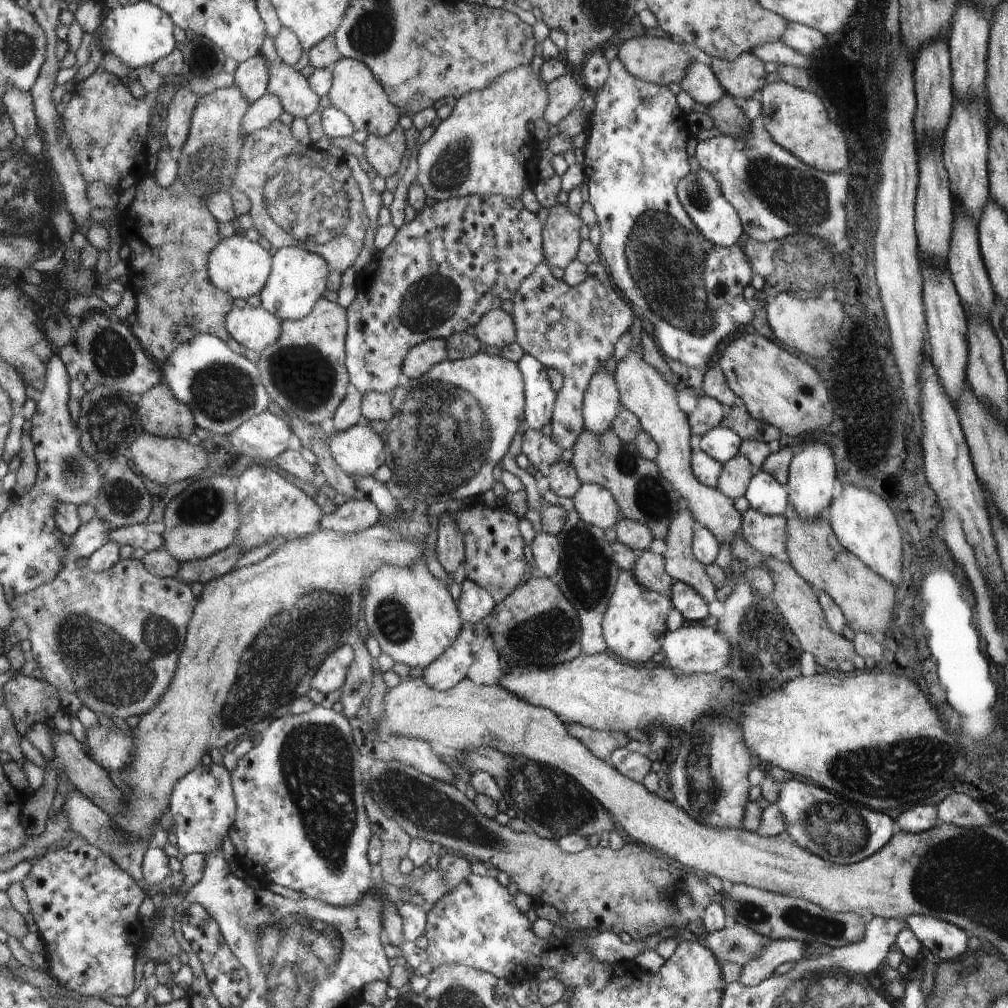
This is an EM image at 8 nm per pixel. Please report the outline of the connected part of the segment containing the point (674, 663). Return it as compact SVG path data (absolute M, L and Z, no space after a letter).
M689 624L674 632L667 631L666 635L662 636L660 650L664 654L664 664L684 675L715 675L718 670L726 668L730 659L729 641L718 632L718 629L702 625Z

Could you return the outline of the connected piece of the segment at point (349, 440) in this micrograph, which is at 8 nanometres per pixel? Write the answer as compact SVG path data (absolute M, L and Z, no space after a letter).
M366 419L359 424L330 436L329 452L338 467L349 476L368 477L376 474L376 470L385 464L384 442L380 436L372 431Z

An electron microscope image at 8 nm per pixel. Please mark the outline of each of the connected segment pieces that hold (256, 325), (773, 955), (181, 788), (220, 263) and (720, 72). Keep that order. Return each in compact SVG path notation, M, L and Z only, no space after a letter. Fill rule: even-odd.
M261 307L234 308L226 322L232 337L246 349L261 352L281 335L281 322Z
M791 939L770 942L756 959L742 967L738 981L748 987L760 984L775 974L776 968L781 964L801 960L804 946L806 944L801 941Z
M202 764L190 772L188 777L179 781L169 812L173 815L173 830L179 837L178 848L182 858L195 853L208 855L222 846L223 839L229 836L237 820L236 800L232 774L228 768L220 764Z
M234 235L221 240L215 247L210 254L208 269L211 280L217 288L228 292L234 299L246 300L259 294L266 286L270 274L270 254L262 250L258 243Z
M744 52L732 61L711 58L711 72L724 92L735 98L748 99L764 86L764 63L753 53ZM760 78L760 82L758 82Z

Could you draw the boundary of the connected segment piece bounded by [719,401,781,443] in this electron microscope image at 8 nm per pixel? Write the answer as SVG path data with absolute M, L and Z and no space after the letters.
M736 402L733 406L726 408L725 419L719 427L732 430L740 439L753 439L769 443L772 440L779 440L781 431L771 426L768 422L753 418L742 402Z

